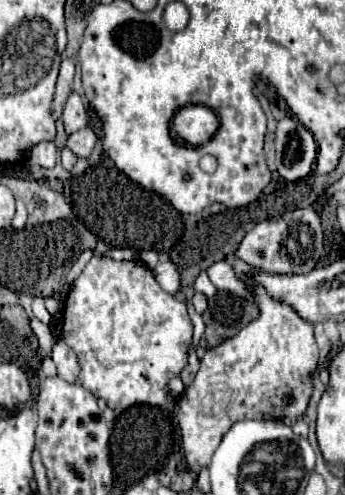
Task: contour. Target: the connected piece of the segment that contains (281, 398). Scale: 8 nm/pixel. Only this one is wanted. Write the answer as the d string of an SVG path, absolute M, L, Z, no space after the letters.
M234 254L226 260L232 268L236 268L236 276L252 288L260 316L246 324L234 338L228 338L208 350L200 362L194 382L188 386L188 392L180 402L178 426L182 432L182 450L194 474L198 474L200 466L210 462L222 436L234 422L246 418L256 420L264 414L272 414L278 420L284 416L298 420L308 406L312 394L312 374L318 366L314 326L300 318L290 304L280 304L280 300L268 296L268 292L256 284L254 274L262 272L260 268L244 264Z

